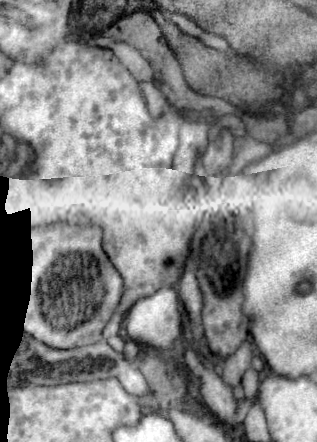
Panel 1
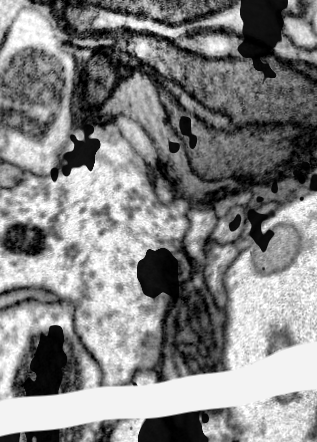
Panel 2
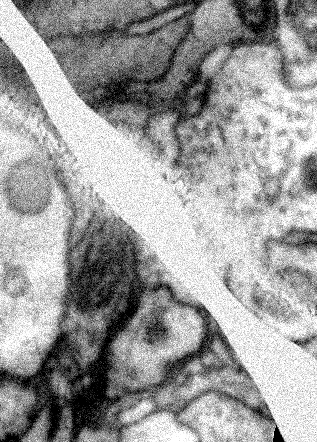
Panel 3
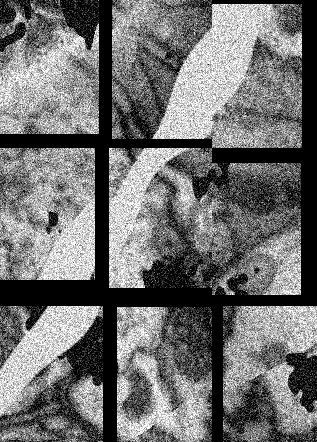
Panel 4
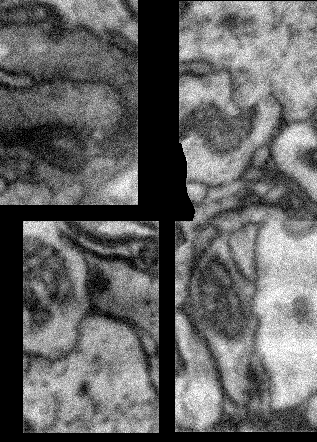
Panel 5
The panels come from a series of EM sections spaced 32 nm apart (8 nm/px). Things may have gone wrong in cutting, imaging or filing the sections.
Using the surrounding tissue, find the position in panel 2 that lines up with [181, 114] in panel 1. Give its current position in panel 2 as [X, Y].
[191, 200]

